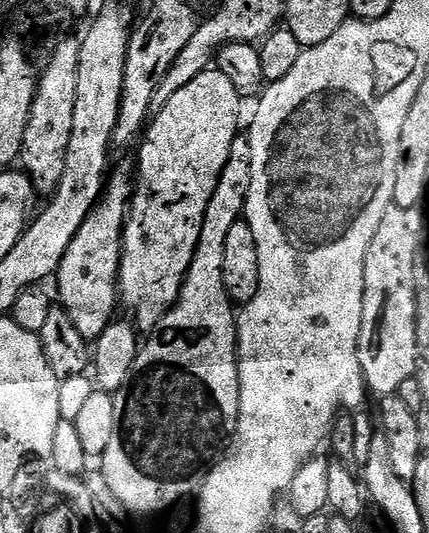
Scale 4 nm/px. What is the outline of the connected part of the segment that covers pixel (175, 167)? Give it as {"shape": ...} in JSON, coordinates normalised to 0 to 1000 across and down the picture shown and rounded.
{"shape":[[[508,129],[476,133],[455,144],[455,152],[445,152],[438,159],[427,159],[427,167],[417,167],[417,174],[408,174],[408,182],[399,182],[399,189],[389,189],[389,197],[380,197],[380,205],[364,210],[361,221],[345,233],[343,244],[326,263],[326,268],[331,268],[329,285],[319,291],[319,321],[315,313],[315,356],[308,360],[305,379],[301,381],[291,435],[282,439],[282,503],[273,514],[273,542],[280,567],[287,570],[287,576],[291,568],[294,580],[315,591],[310,598],[322,623],[345,625],[354,621],[366,612],[366,604],[403,578],[417,550],[427,542],[427,527],[436,520],[436,505],[445,497],[445,490],[455,482],[455,467],[464,460],[464,437],[473,430],[473,407],[483,400],[483,385],[501,362],[501,347],[529,310],[534,281],[557,250],[552,221],[562,216],[562,195],[566,195],[566,186],[552,178],[548,161],[538,159],[536,146],[527,144]]]}

